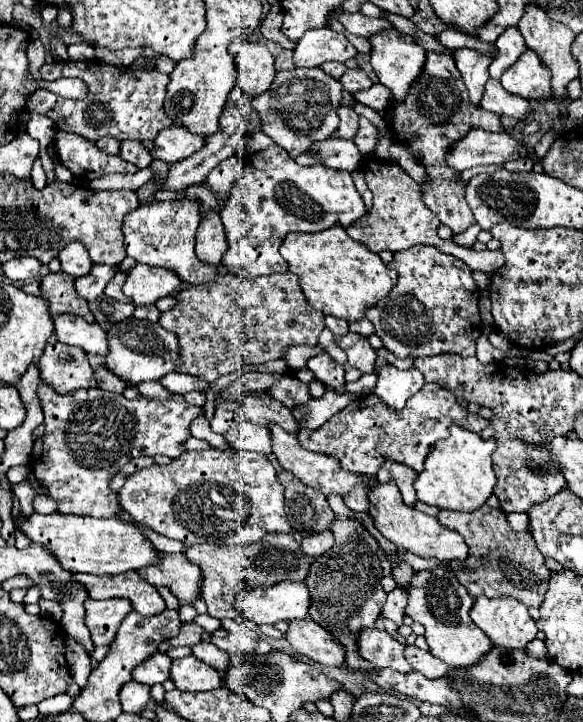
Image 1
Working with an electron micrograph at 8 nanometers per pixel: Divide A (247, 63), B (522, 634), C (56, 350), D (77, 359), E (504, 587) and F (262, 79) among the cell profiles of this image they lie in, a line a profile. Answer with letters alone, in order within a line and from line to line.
A F
B
C D
E

